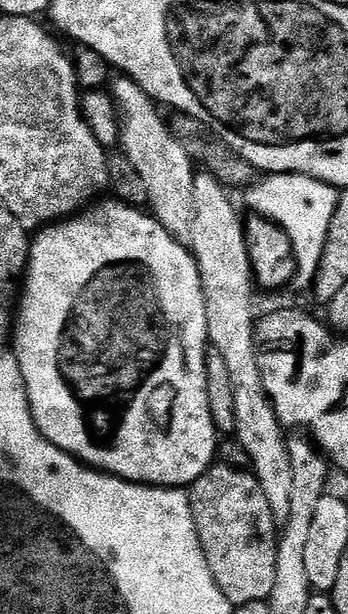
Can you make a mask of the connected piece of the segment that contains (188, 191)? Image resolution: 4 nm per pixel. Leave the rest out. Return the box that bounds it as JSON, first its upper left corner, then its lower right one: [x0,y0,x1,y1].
[110,78,198,244]

